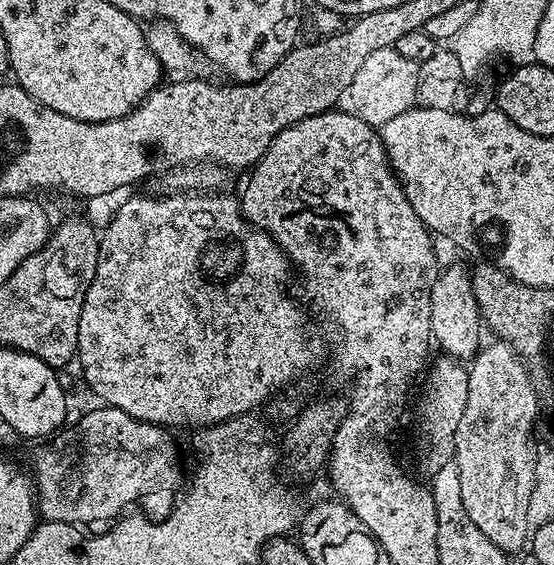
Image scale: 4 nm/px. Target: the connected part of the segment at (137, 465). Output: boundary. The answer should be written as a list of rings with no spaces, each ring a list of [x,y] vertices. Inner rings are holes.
[[[97,407],[101,408],[83,413],[77,424],[70,423],[62,428],[52,439],[42,443],[42,448],[34,454],[31,479],[40,519],[78,526],[101,524],[104,520],[113,522],[126,511],[124,508],[128,504],[138,500],[141,503],[140,511],[150,520],[165,520],[173,511],[179,496],[179,485],[182,483],[181,468],[177,465],[177,448],[173,445],[172,438],[165,433],[168,431],[160,424],[148,424],[131,418],[131,414],[118,408]]]

